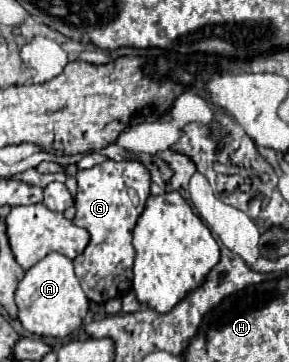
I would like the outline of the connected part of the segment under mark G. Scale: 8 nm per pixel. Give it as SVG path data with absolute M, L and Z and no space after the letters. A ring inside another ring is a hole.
M105 160L89 170L77 172L79 192L75 198L75 226L89 232L91 240L75 264L75 274L81 280L83 292L95 304L105 304L113 298L123 298L131 290L133 280L133 244L131 234L151 196L151 172L137 160Z

